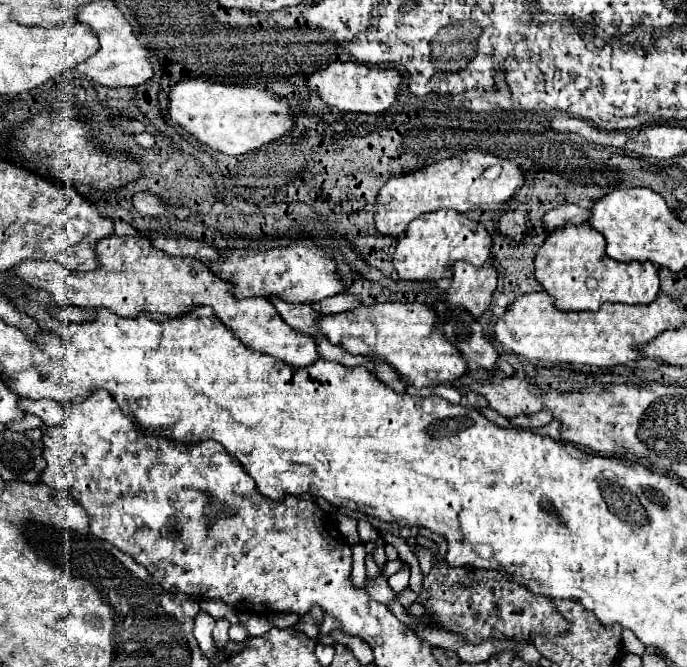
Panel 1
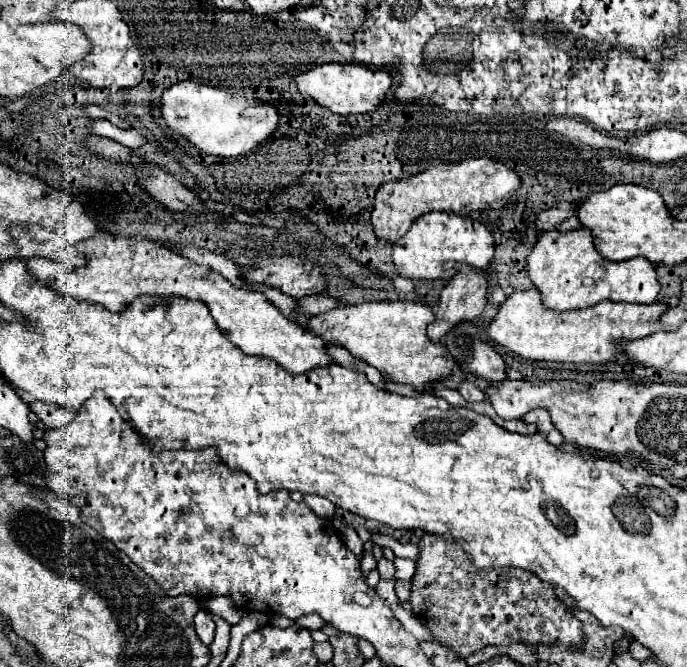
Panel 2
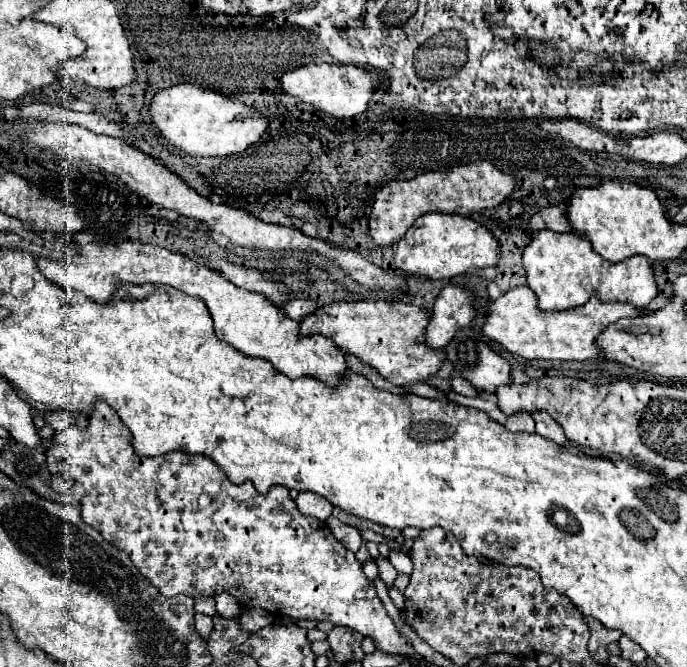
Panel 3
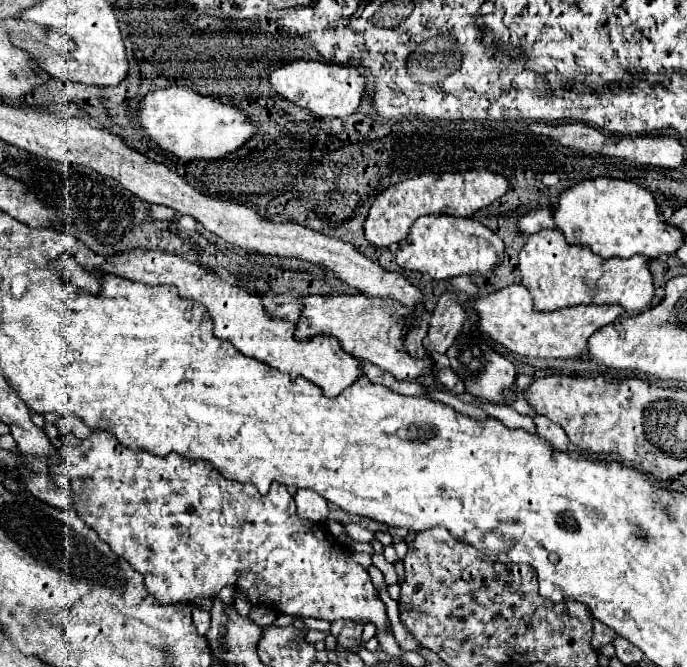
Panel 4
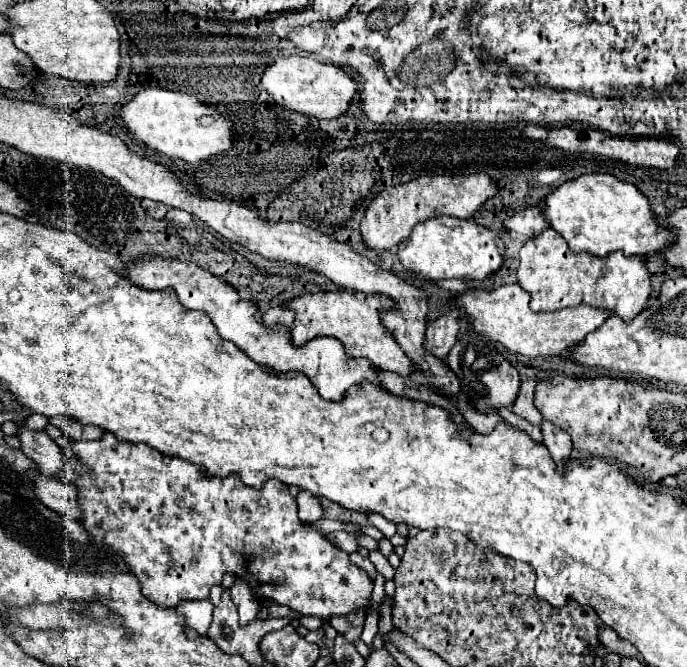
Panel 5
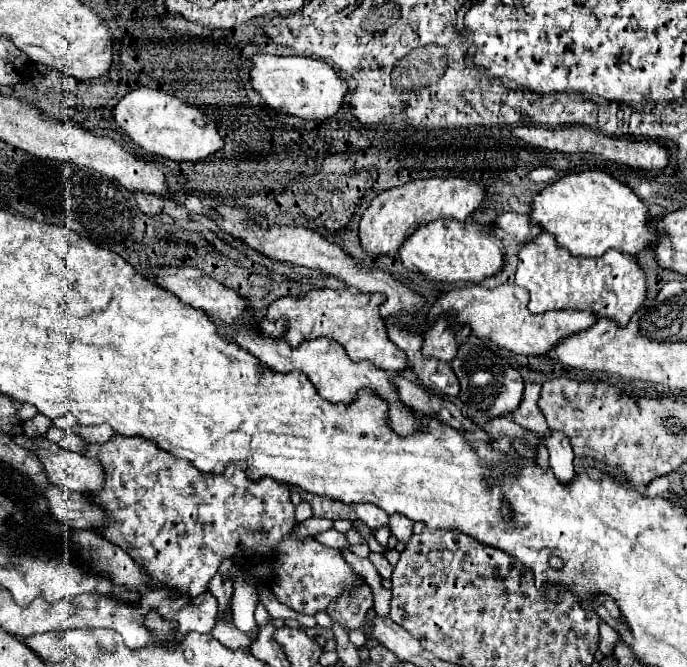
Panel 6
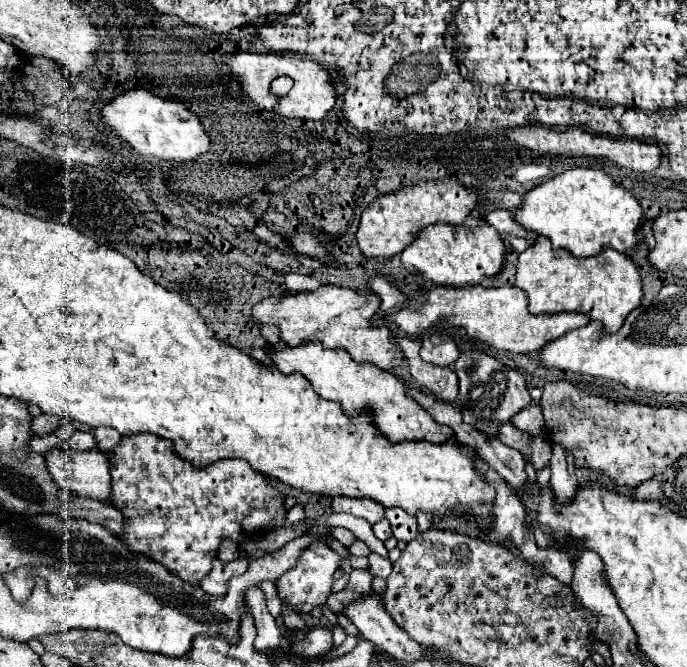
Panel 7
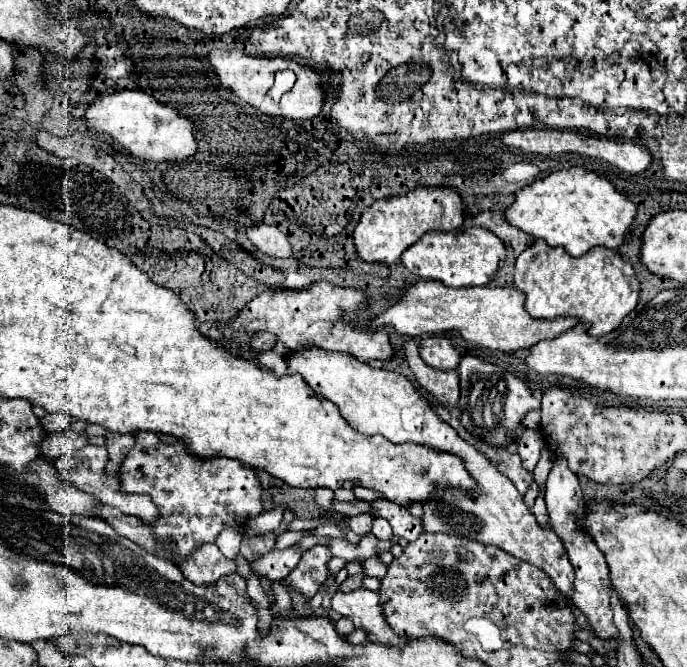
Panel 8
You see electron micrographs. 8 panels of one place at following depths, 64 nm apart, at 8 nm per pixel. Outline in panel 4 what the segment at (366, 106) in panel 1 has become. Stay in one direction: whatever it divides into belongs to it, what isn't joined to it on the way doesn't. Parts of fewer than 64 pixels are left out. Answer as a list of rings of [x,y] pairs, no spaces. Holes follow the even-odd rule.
[[[292,60],[274,70],[268,78],[274,92],[298,108],[314,112],[318,118],[344,118],[358,110],[364,92],[364,78],[354,68],[344,68],[330,62]]]

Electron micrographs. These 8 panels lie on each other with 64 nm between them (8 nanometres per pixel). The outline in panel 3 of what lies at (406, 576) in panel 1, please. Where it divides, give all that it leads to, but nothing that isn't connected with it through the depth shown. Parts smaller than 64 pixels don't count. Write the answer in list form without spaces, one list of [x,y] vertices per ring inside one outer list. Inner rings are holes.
[[[390,550],[388,560],[392,562],[392,566],[394,566],[398,572],[406,572],[406,574],[412,572],[412,562],[410,562],[410,558],[408,558],[406,554],[402,554],[402,552],[398,552],[398,550]]]

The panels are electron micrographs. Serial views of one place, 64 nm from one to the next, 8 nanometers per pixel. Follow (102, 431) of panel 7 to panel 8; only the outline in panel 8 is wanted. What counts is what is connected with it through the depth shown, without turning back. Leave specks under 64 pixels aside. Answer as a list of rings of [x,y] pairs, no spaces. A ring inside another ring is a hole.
[[[108,431],[105,445],[109,456],[108,466],[106,466],[106,474],[108,476],[120,474],[120,468],[122,468],[122,462],[126,458],[126,452],[132,446],[136,446],[136,440],[134,440],[132,434]]]

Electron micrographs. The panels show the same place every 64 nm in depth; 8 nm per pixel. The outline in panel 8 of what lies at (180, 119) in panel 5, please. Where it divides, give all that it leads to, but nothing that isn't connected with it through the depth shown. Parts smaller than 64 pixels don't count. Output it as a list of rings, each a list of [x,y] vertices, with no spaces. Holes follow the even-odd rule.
[[[124,90],[96,98],[86,108],[84,124],[96,132],[108,134],[114,138],[116,146],[128,150],[134,158],[144,162],[182,160],[196,152],[194,124],[182,112],[160,104],[156,98],[138,90]]]

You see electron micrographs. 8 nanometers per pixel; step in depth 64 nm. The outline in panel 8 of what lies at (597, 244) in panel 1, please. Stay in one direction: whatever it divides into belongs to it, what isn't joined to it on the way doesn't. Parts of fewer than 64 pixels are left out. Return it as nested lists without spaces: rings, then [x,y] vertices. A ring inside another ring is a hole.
[[[544,240],[530,244],[518,258],[514,270],[514,286],[524,292],[524,308],[534,320],[556,320],[560,316],[576,318],[588,326],[592,336],[602,336],[620,326],[626,314],[638,304],[640,284],[632,266],[608,248],[592,248],[584,256],[574,258],[564,248],[552,248]]]

